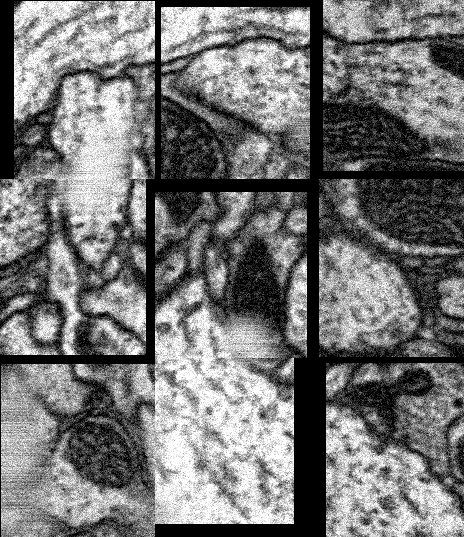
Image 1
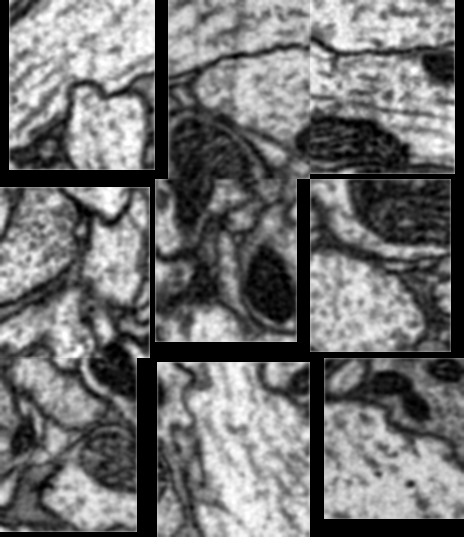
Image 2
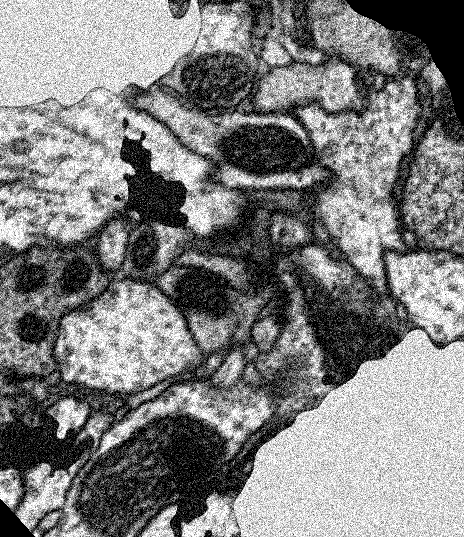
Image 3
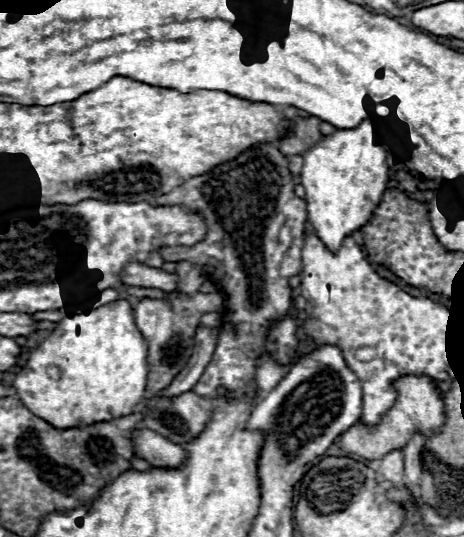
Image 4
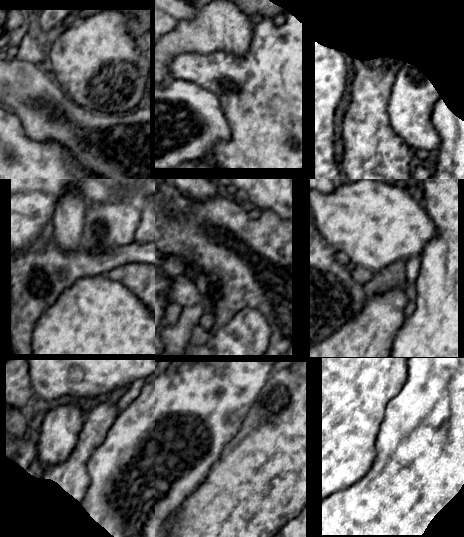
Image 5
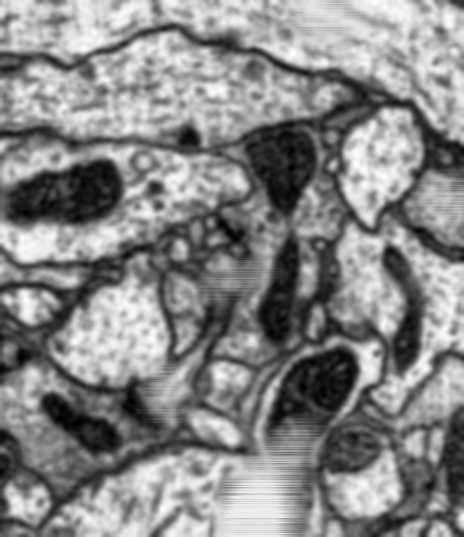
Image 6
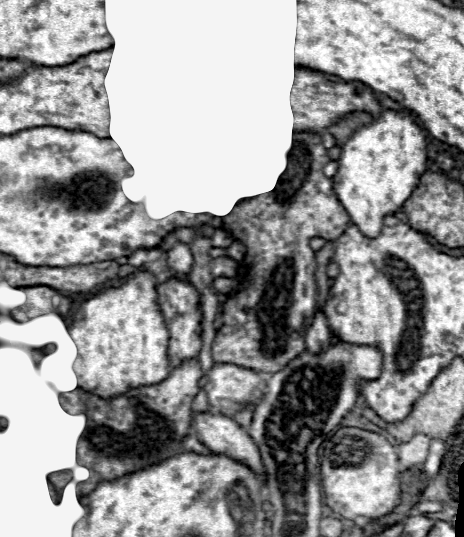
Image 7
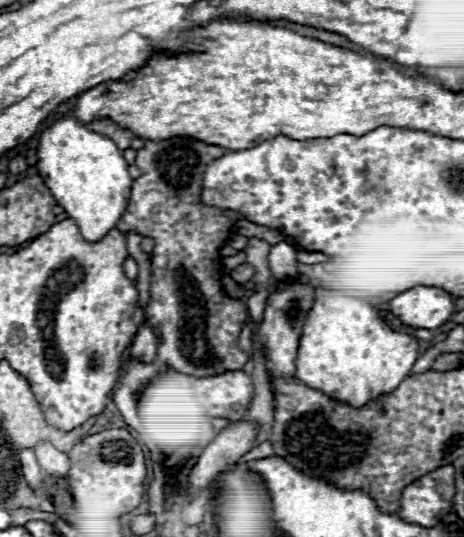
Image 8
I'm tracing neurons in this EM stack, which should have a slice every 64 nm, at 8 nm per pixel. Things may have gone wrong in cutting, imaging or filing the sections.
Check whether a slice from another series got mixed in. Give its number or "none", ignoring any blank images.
none

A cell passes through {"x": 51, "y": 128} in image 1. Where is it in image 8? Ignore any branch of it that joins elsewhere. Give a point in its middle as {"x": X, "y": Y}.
{"x": 87, "y": 176}

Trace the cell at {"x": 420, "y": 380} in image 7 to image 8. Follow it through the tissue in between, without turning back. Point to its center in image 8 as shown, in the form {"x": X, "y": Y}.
{"x": 51, "y": 310}

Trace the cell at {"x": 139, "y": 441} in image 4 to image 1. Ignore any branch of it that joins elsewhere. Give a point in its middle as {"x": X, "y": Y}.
{"x": 333, "y": 380}

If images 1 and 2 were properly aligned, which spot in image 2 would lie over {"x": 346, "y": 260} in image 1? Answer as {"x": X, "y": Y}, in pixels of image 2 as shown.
{"x": 345, "y": 264}

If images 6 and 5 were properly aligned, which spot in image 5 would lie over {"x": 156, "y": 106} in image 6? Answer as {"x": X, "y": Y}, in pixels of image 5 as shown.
{"x": 285, "y": 438}

